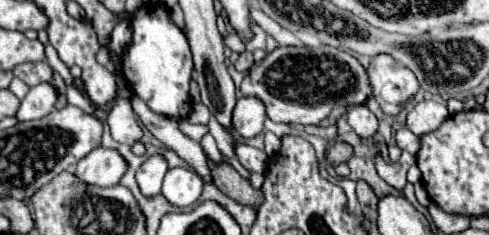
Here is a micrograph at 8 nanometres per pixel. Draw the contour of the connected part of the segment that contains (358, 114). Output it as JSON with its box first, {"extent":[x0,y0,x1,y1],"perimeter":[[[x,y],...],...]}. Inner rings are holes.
{"extent":[347,105,377,139],"perimeter":[[[355,105],[347,111],[347,121],[349,125],[355,129],[355,133],[361,137],[361,139],[367,139],[367,137],[373,137],[375,131],[377,131],[377,117],[367,109],[367,105]]]}

